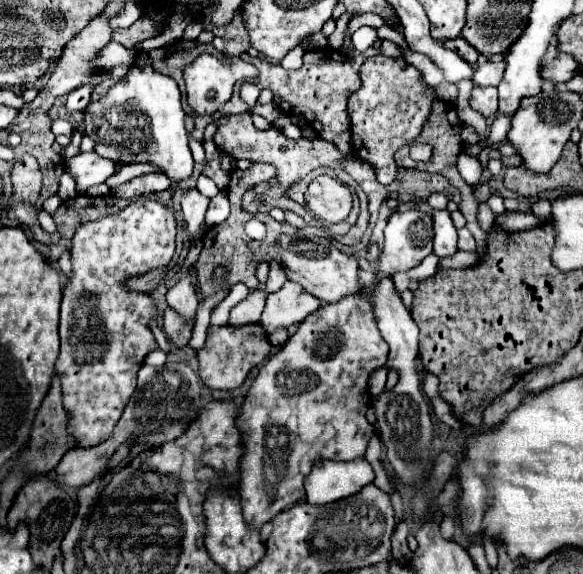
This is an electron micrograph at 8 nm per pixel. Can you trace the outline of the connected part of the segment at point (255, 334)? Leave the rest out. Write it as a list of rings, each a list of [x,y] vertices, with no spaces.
[[[248,324],[240,328],[232,326],[212,326],[208,328],[206,344],[196,352],[196,360],[200,362],[200,378],[208,388],[214,390],[232,390],[242,386],[246,374],[252,370],[252,366],[258,366],[268,354],[272,346],[266,340],[266,334],[262,326]]]

